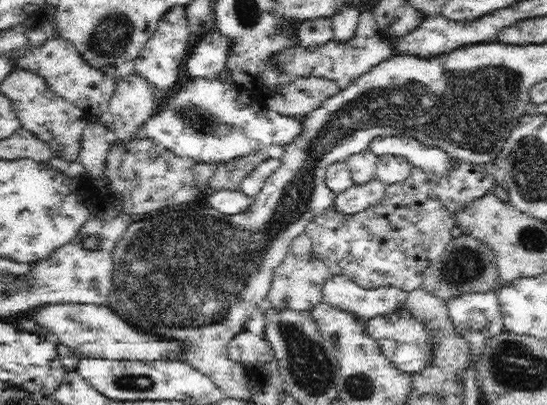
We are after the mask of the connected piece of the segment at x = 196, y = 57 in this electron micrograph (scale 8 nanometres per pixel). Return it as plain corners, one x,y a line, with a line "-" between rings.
214,29
195,45
186,63
186,71
193,78
213,80
215,73
227,65
235,42

